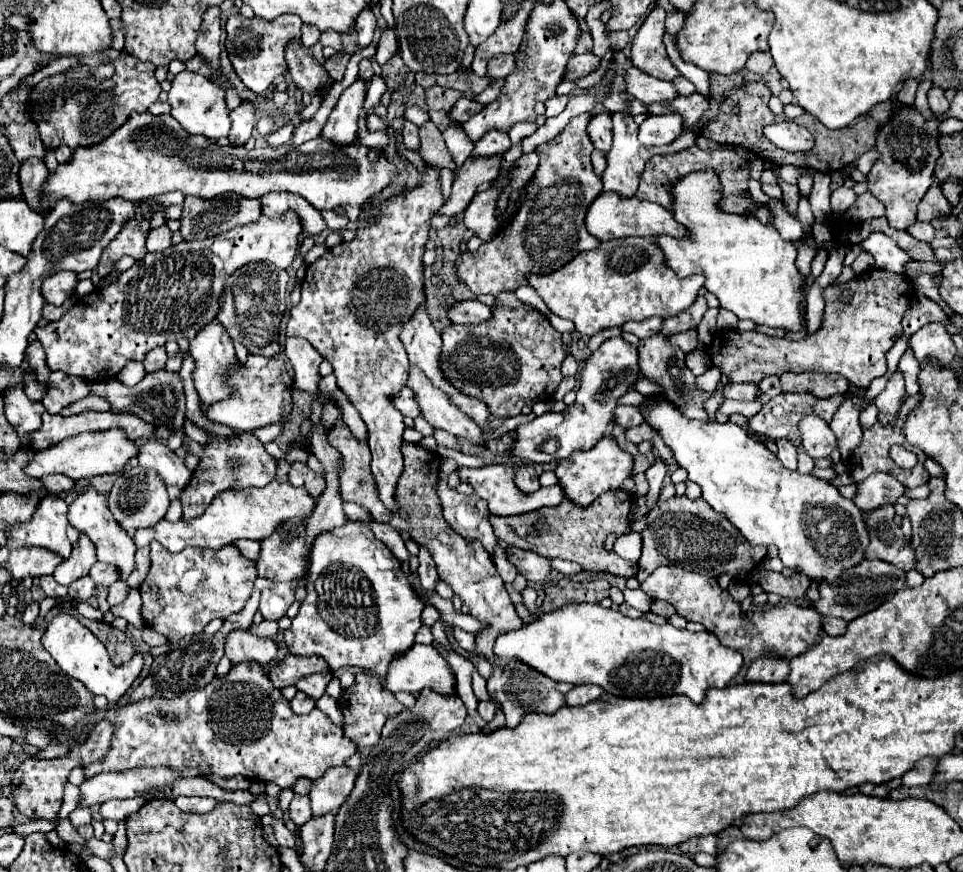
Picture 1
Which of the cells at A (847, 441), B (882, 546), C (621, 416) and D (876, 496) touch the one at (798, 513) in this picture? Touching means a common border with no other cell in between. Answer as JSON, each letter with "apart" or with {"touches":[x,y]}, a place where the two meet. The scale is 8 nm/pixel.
{"A":"apart","B":{"touches":[867,532]},"C":{"touches":[641,414]},"D":{"touches":[856,506]}}

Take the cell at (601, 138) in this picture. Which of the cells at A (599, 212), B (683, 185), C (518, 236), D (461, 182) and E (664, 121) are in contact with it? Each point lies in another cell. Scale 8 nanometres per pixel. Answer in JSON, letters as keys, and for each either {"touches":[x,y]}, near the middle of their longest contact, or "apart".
{"A":"apart","B":"apart","C":{"touches":[588,134]},"D":"apart","E":"apart"}

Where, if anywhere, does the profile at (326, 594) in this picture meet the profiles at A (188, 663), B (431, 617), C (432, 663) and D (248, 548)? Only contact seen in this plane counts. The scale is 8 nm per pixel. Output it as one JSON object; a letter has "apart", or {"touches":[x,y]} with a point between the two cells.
{"A":"apart","B":{"touches":[421,614]},"C":{"touches":[395,656]},"D":"apart"}

